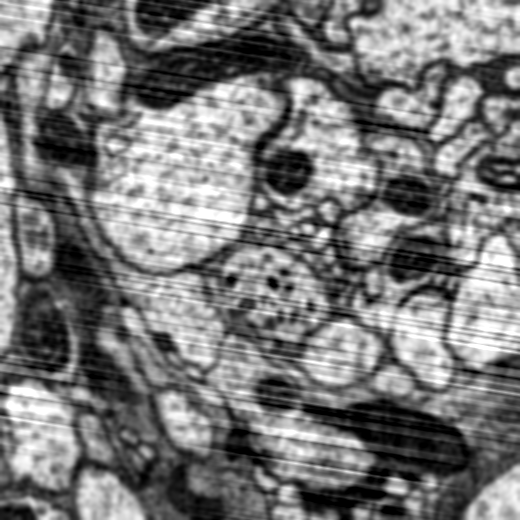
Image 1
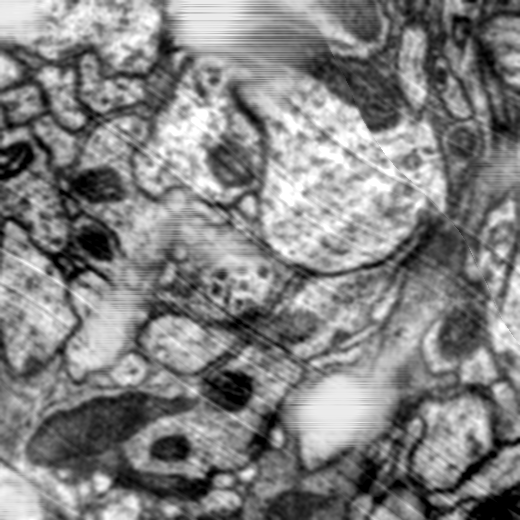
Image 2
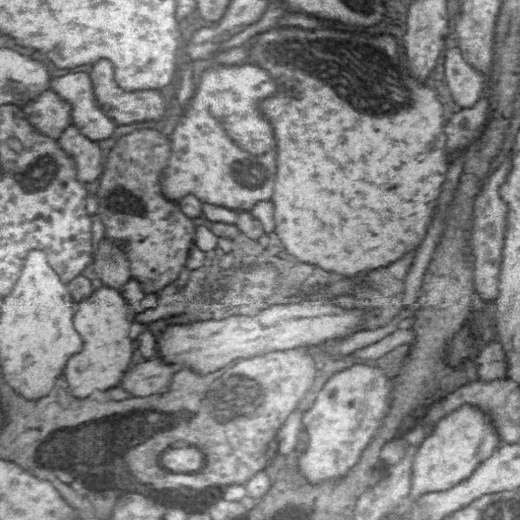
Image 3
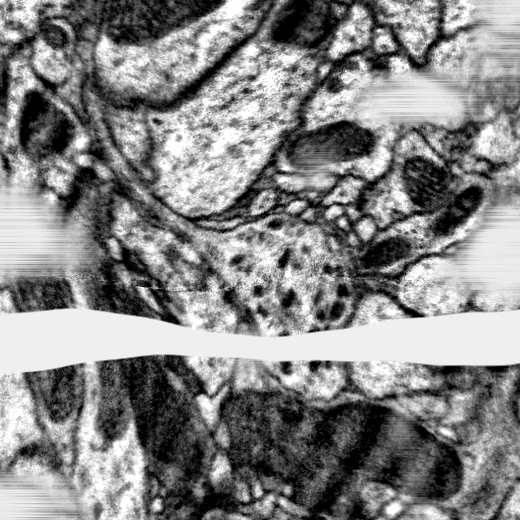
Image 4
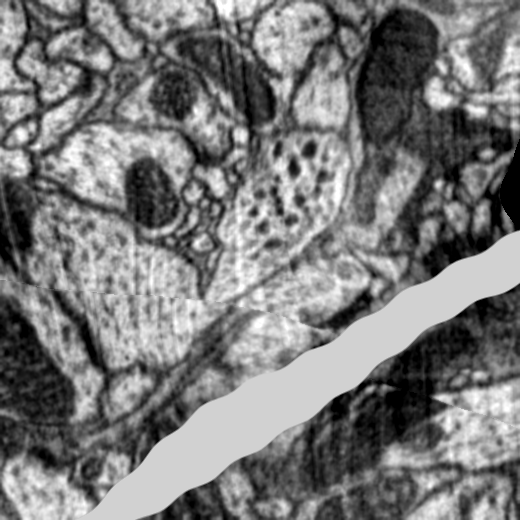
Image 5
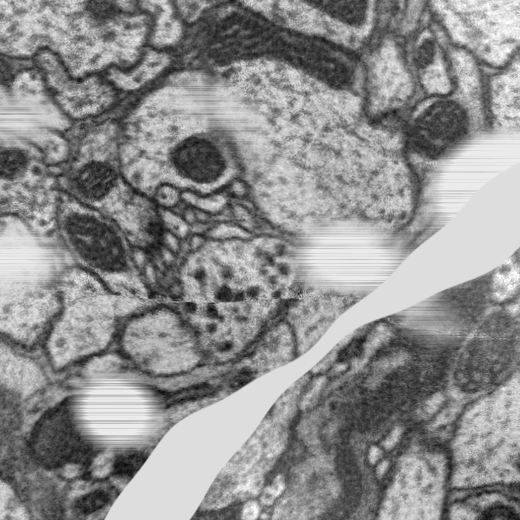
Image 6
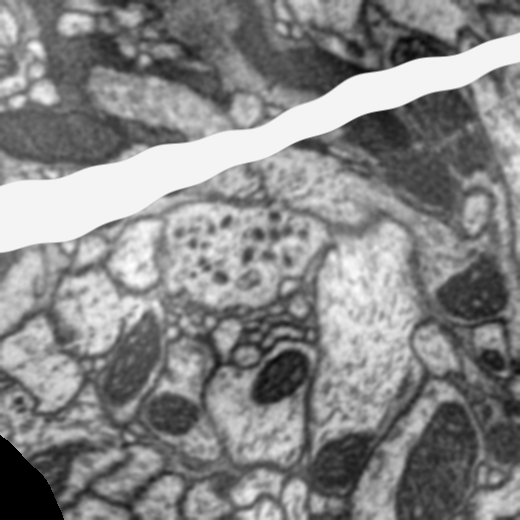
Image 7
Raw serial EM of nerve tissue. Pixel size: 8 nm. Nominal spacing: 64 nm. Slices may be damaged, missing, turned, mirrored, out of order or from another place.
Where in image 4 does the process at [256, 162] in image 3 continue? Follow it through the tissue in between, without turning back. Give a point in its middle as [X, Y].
[353, 117]

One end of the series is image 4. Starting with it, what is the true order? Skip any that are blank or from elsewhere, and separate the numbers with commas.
4, 5, 7, 6, 1, 2, 3

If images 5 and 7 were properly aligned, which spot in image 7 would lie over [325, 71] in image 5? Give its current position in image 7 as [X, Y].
[111, 271]

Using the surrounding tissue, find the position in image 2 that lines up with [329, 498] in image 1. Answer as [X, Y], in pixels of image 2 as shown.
[178, 481]

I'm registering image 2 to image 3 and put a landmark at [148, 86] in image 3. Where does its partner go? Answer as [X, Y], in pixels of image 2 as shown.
[139, 75]

